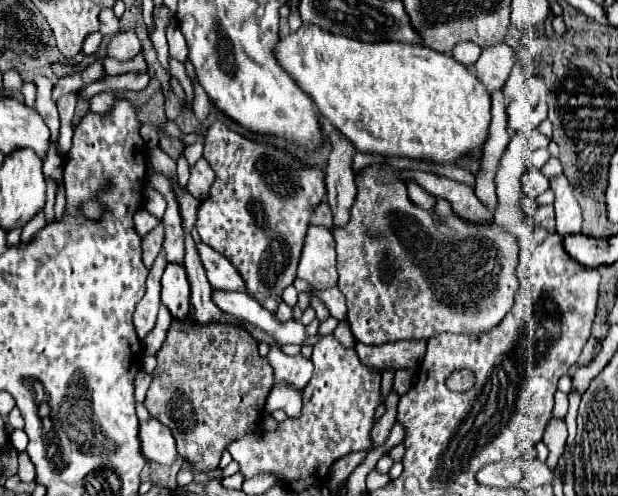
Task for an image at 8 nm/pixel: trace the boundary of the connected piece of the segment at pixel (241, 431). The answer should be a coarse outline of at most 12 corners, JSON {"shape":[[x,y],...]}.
{"shape":[[174,321],[144,399],[178,455],[218,467],[274,375],[236,325]]}

